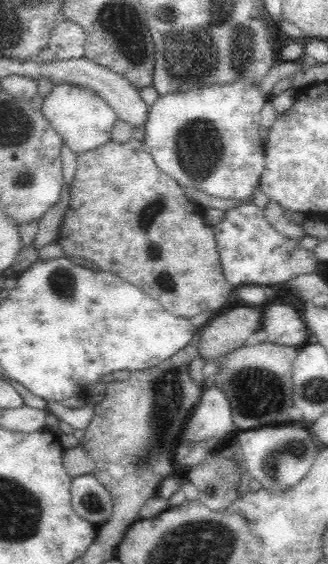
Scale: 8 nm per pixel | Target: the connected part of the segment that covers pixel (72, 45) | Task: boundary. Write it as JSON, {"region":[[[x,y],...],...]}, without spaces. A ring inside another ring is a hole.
{"region":[[[62,21],[50,36],[50,45],[47,45],[56,58],[81,58],[85,52],[84,43],[86,34],[80,24],[76,22]]]}

